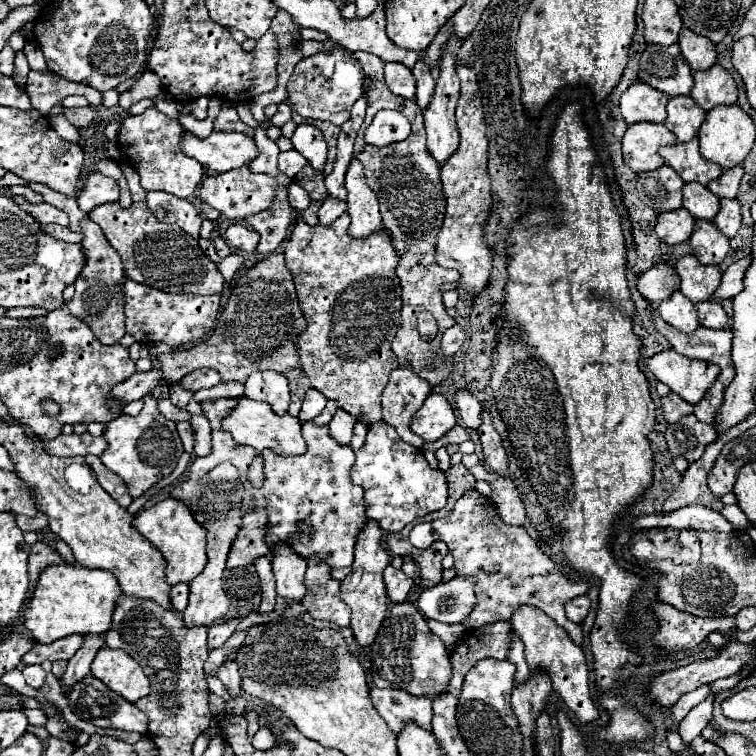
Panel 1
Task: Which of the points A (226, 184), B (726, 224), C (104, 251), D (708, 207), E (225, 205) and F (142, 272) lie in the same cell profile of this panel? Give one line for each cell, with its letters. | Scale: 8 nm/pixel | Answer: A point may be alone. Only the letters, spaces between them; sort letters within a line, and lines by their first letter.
A E
B
C
D
F

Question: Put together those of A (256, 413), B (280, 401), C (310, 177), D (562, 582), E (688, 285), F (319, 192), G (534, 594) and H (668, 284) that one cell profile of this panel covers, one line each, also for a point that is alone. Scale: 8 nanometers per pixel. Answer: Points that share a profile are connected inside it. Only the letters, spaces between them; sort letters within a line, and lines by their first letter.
A
B
C F
D G
E
H

